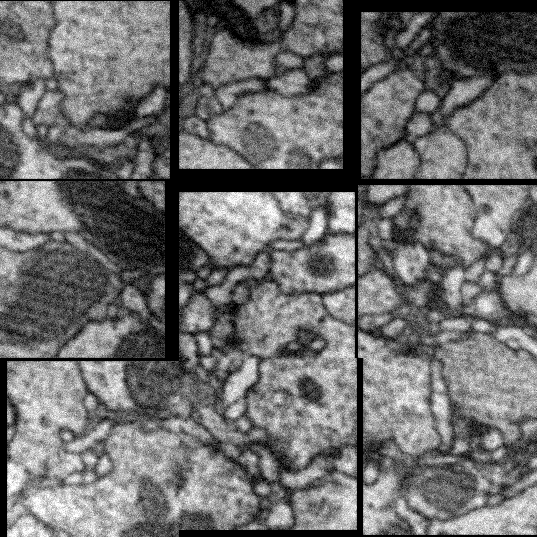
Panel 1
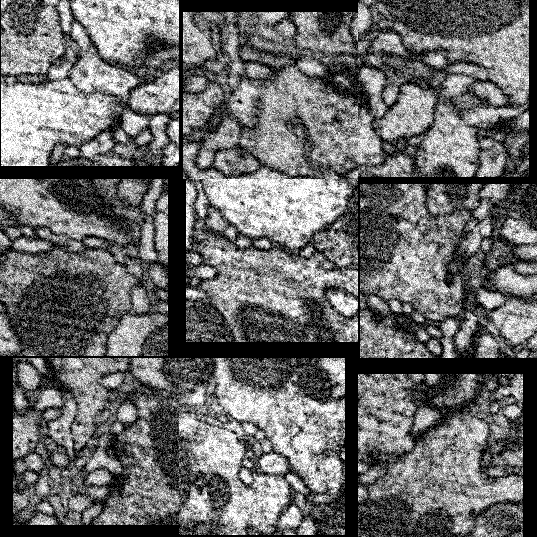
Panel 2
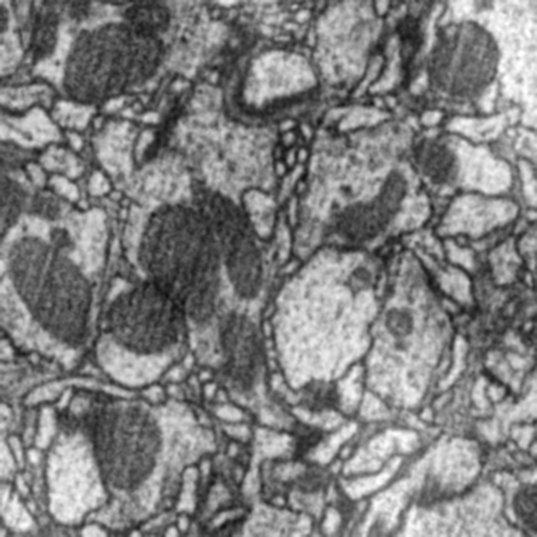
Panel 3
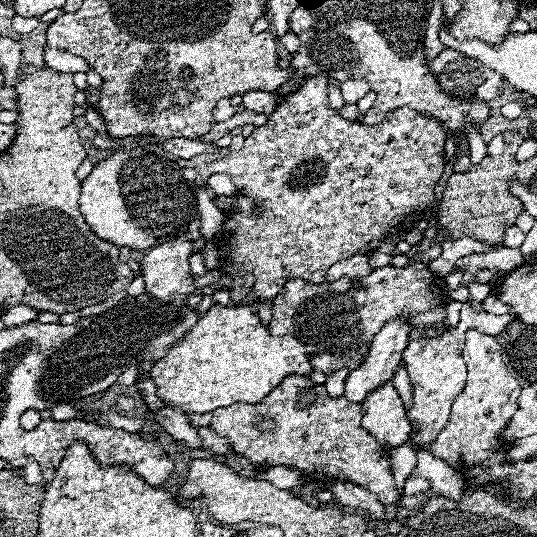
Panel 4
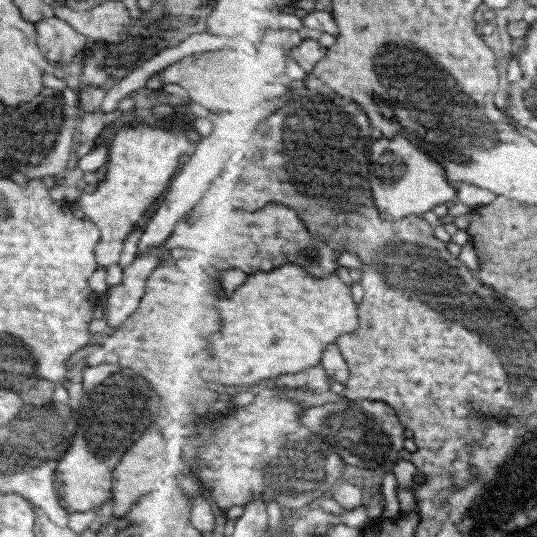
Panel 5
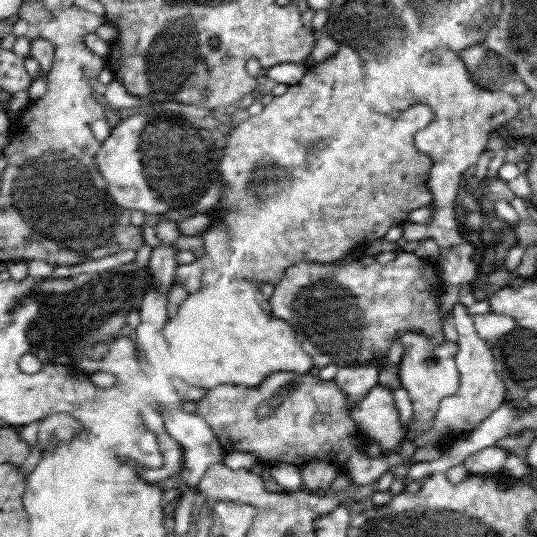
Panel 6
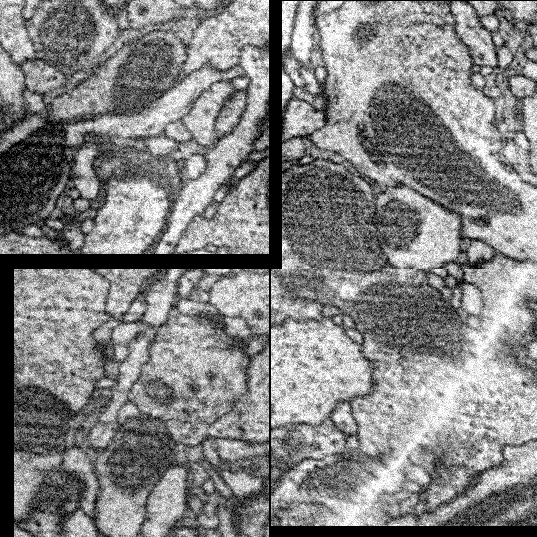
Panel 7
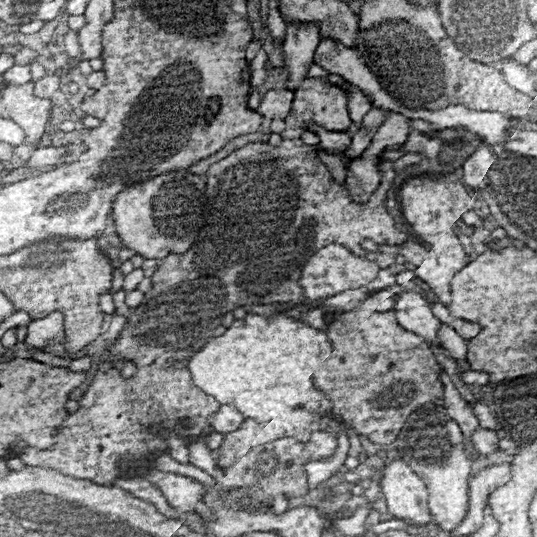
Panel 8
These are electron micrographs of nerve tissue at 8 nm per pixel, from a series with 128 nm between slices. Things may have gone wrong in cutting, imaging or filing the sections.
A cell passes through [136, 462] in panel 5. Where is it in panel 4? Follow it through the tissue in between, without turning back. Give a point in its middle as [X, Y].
[384, 417]

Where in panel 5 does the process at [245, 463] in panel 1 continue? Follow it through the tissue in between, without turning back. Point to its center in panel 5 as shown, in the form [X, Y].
[311, 53]

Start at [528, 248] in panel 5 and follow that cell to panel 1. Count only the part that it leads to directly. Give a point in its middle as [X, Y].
[24, 305]

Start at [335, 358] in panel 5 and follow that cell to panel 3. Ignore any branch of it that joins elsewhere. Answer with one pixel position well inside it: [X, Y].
[348, 393]

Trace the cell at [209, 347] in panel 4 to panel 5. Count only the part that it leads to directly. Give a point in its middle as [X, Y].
[278, 323]

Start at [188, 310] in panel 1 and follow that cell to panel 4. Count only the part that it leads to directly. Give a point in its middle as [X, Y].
[196, 260]

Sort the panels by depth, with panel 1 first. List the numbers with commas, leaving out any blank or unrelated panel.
1, 4, 6, 2, 3, 8, 7, 5

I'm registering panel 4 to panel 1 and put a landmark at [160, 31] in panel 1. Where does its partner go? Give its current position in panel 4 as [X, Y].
[152, 526]

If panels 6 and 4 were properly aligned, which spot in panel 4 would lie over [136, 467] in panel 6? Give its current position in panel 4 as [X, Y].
[156, 496]

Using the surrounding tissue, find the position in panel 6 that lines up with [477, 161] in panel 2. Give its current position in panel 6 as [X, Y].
[463, 389]

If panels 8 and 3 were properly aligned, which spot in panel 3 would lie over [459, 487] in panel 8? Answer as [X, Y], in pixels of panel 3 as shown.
[507, 160]

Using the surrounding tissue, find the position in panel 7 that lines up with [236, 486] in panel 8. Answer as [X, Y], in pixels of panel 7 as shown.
[327, 463]

